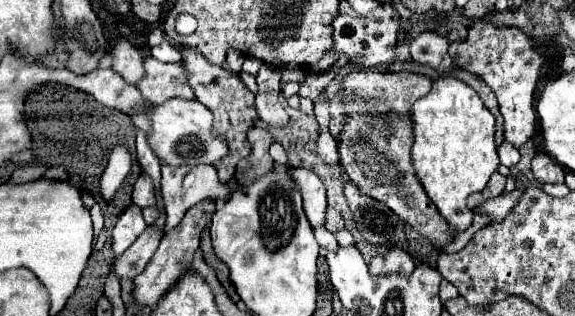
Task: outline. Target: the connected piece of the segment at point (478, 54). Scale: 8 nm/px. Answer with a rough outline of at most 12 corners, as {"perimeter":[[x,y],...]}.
{"perimeter":[[475,22],[455,66],[491,86],[505,142],[535,134],[545,60],[513,26]]}

